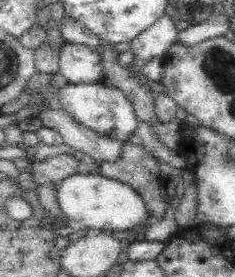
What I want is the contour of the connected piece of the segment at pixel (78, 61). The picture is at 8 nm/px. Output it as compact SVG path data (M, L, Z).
M62 44L59 54L58 72L71 84L100 82L102 76L102 56L85 44Z

